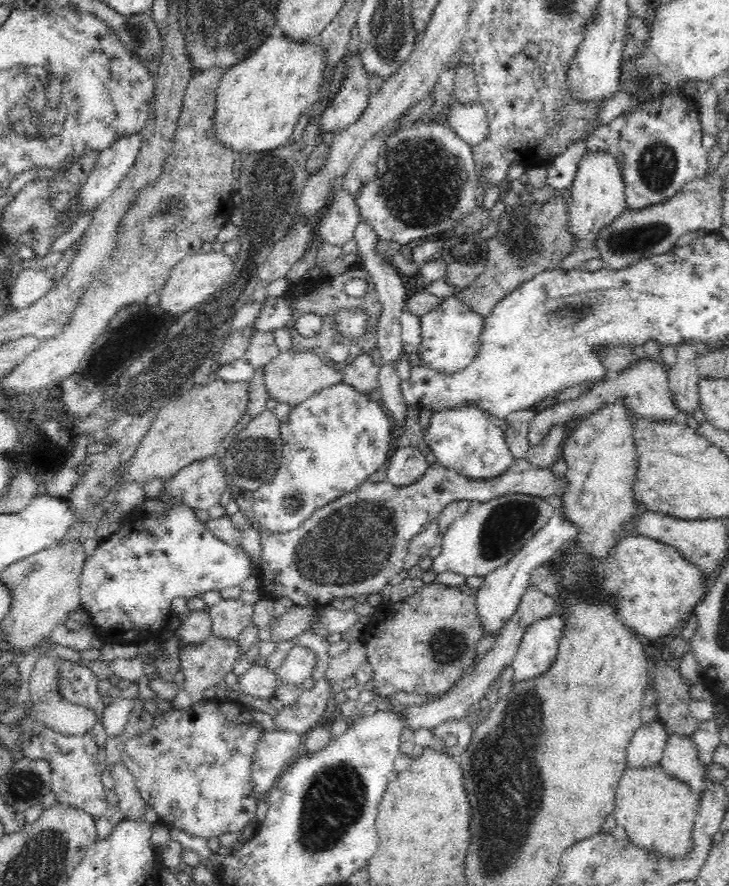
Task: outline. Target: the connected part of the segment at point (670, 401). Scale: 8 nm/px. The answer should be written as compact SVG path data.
M638 346L633 348L634 351L641 353L640 362L636 362L628 370L616 374L618 378L596 382L592 388L590 387L590 390L578 398L536 412L534 419L529 424L528 440L530 446L539 446L553 424L566 425L569 428L570 425L580 422L586 413L595 411L603 404L613 403L618 399L622 399L626 403L626 407L630 409L633 416L640 416L645 420L674 421L679 410L674 404L673 394L669 387L669 373L660 363L648 359Z

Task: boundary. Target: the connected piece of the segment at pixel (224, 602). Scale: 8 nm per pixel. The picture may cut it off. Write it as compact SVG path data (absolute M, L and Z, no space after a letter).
M222 599L210 607L213 635L218 638L236 640L239 634L252 625L254 605L241 599Z

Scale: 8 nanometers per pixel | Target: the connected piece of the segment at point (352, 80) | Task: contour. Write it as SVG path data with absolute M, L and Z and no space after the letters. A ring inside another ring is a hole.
M359 54L347 59L347 69L339 90L332 103L320 115L322 131L341 131L362 116L371 95L368 90L368 75Z

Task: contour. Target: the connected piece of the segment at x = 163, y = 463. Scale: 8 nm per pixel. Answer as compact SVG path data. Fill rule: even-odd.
M210 379L206 385L195 384L176 400L164 404L154 414L153 423L140 441L136 454L117 470L117 476L123 478L123 486L128 482L144 486L154 478L165 480L187 465L215 456L221 440L247 412L248 389L248 381Z

